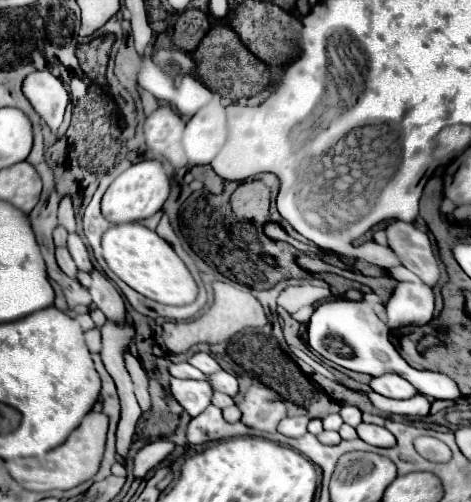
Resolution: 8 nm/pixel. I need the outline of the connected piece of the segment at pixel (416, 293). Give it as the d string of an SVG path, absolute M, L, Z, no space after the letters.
M399 282L387 300L387 324L391 328L423 326L433 318L433 292L423 282Z

